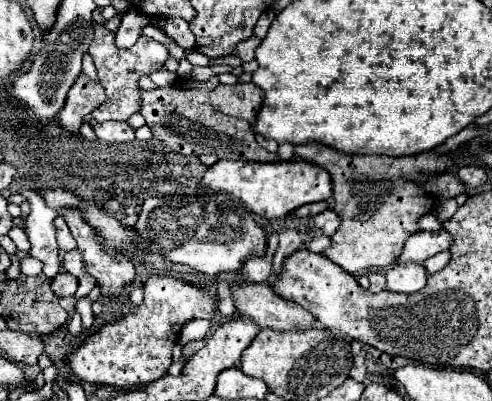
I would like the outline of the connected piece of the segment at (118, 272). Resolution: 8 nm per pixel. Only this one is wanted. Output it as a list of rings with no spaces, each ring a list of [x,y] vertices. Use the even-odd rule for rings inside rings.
[[[61,207],[59,215],[67,221],[71,235],[77,241],[77,247],[87,265],[87,273],[91,273],[101,283],[103,295],[119,295],[125,285],[135,279],[133,263],[121,253],[109,253],[99,243],[95,229],[83,219],[83,213],[77,207]]]

